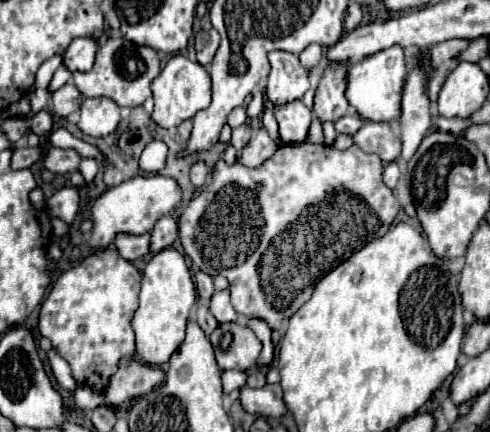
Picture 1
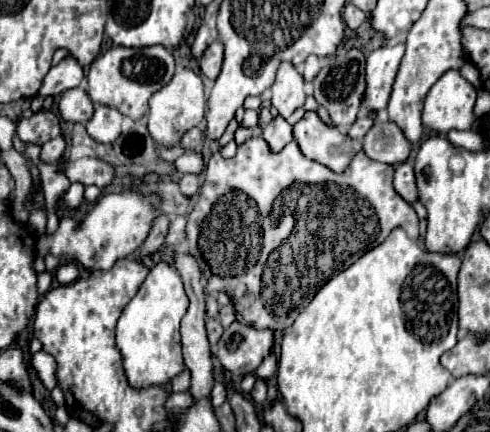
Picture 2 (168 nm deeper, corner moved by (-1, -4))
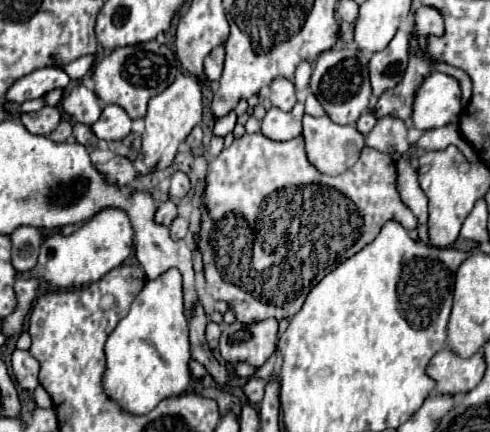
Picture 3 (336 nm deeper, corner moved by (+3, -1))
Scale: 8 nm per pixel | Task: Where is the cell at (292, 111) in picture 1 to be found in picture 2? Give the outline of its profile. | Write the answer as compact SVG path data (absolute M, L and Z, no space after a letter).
M315 111L305 113L305 117L293 127L293 135L305 157L335 173L343 173L355 153L363 147L359 139L341 133L335 125L323 123Z

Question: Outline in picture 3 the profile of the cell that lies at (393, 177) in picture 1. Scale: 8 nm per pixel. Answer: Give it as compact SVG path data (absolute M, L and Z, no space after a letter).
M407 158L397 160L397 188L399 188L401 200L413 210L419 222L425 222L427 220L427 198L421 192L417 184L417 174L411 168Z

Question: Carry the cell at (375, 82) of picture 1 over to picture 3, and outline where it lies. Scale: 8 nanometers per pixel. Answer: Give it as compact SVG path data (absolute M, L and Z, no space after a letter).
M405 22L395 38L389 42L385 50L379 50L369 60L369 80L373 86L373 96L381 96L385 90L393 88L405 68L407 68L407 54L409 52L409 22Z

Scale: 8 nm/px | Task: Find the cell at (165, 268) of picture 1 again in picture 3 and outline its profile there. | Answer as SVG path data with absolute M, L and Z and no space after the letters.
M169 268L159 278L145 282L129 314L109 334L105 354L105 392L131 414L147 414L163 398L177 396L197 384L187 370L187 362L191 360L189 322L183 314L181 274L177 268Z

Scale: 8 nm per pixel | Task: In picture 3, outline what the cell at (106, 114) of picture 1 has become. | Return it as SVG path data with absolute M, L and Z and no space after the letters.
M107 104L91 130L101 140L123 140L131 132L131 118L121 106Z

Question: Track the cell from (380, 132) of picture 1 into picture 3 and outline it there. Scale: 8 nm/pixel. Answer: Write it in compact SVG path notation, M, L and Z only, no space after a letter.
M379 118L375 128L365 136L365 144L387 154L405 154L409 150L407 126L399 118Z

